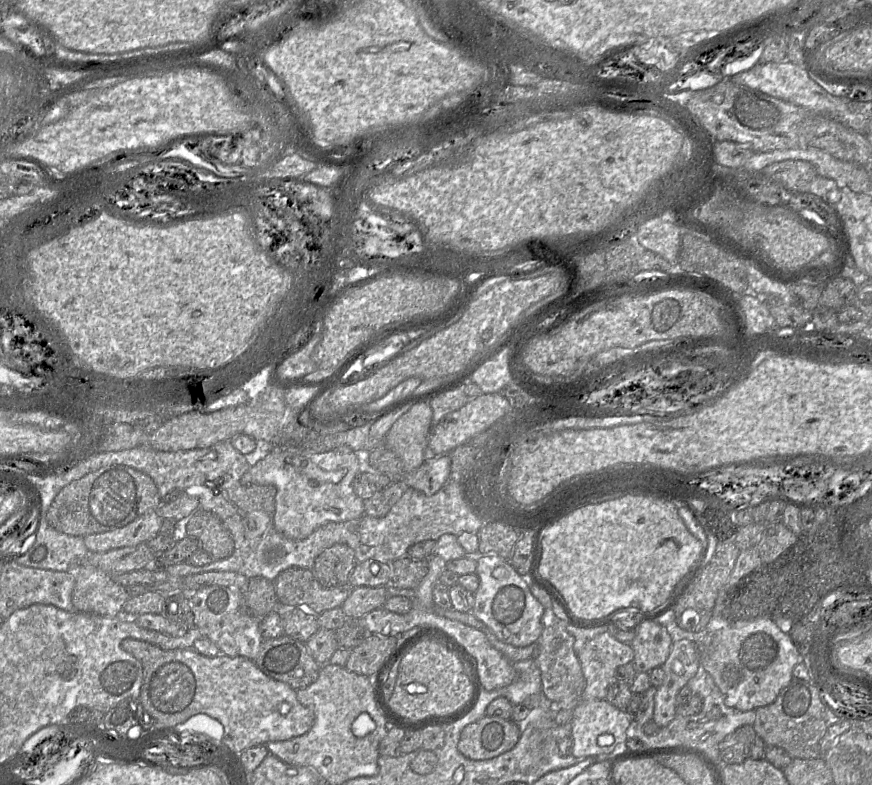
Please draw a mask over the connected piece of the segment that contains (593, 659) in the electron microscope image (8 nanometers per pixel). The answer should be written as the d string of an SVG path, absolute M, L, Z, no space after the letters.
M608 632L587 641L577 655L586 686L581 694L583 700L605 699L608 687L615 679L616 669L633 661L631 644L625 644Z

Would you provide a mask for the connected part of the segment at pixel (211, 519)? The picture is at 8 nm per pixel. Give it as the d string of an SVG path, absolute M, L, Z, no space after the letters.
M201 508L185 521L184 532L184 538L198 540L200 549L215 560L228 558L233 553L234 541L230 532L217 516Z

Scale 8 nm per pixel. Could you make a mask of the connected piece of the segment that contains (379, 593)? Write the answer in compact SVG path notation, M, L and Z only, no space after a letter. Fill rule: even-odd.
M387 586L353 588L341 606L348 619L360 619L366 614L383 608L389 598Z

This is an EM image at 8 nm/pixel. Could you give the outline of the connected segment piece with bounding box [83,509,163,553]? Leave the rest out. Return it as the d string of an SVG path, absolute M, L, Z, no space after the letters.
M157 509L138 517L124 527L84 536L83 541L90 553L145 544L159 534L162 521L163 518Z

